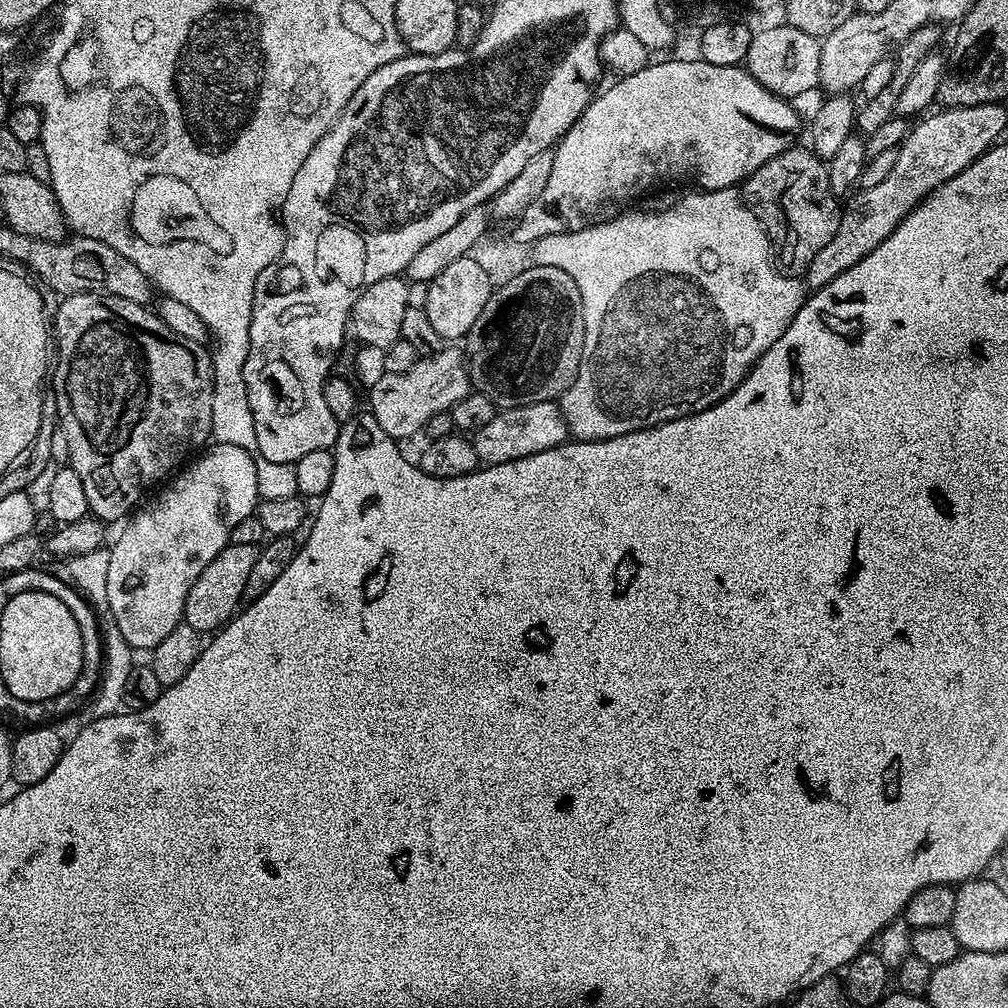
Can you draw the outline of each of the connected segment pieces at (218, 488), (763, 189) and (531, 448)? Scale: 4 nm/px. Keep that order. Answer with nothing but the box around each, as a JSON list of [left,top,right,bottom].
[[106,443,260,650],[742,146,842,278],[471,400,569,465]]

